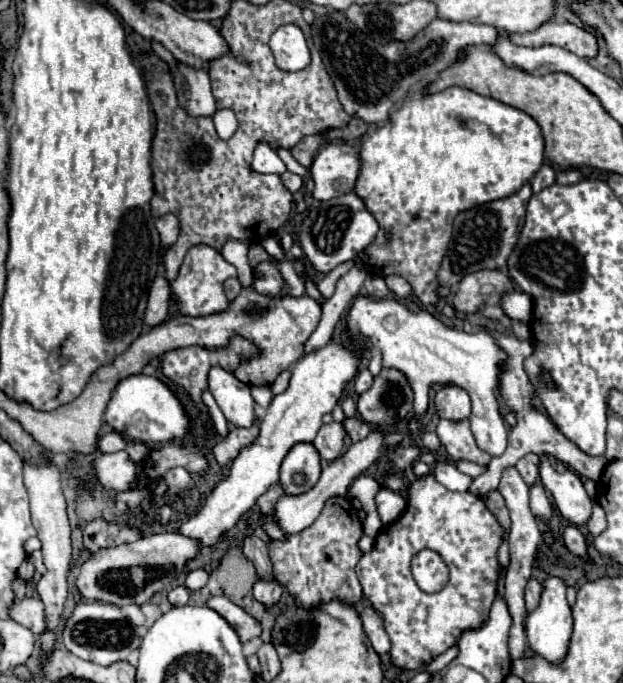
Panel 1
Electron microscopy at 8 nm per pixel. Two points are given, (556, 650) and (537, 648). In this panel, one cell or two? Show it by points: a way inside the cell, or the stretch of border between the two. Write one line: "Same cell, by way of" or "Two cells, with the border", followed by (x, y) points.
Same cell, by way of (547, 648)

